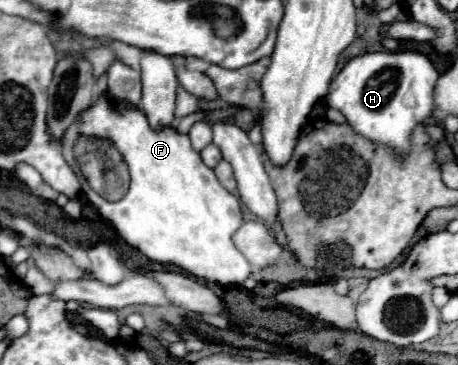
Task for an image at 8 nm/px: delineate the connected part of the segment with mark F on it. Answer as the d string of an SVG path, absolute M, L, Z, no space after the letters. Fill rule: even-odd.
M110 94L98 96L98 100L90 108L82 110L78 114L78 120L74 120L74 124L70 124L70 128L64 132L60 144L64 148L64 156L70 162L70 166L74 162L72 160L72 144L80 134L112 140L114 146L126 158L126 164L128 164L128 170L130 170L130 190L122 200L108 202L106 198L96 194L92 188L88 188L88 184L86 184L86 180L82 180L82 176L80 176L80 182L82 182L84 194L98 208L102 218L110 220L112 226L116 228L116 232L132 248L140 250L152 262L182 266L182 270L186 270L188 274L194 274L196 278L204 278L208 282L216 282L216 284L222 284L222 286L242 284L250 276L250 272L252 272L250 262L236 250L236 246L230 240L232 234L242 224L240 202L234 194L230 194L218 182L214 170L208 168L202 162L200 154L192 148L190 138L186 134L180 134L172 126L170 128L150 128L148 120L146 120L146 114L140 108L130 106L126 102L116 102L114 104L114 98Z

